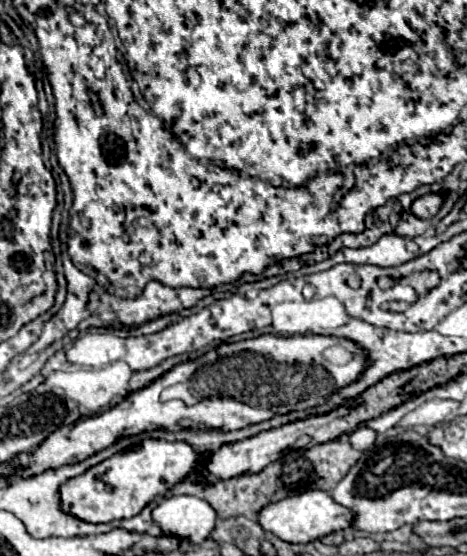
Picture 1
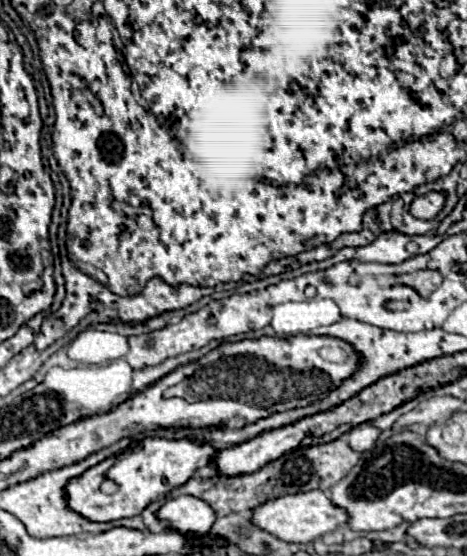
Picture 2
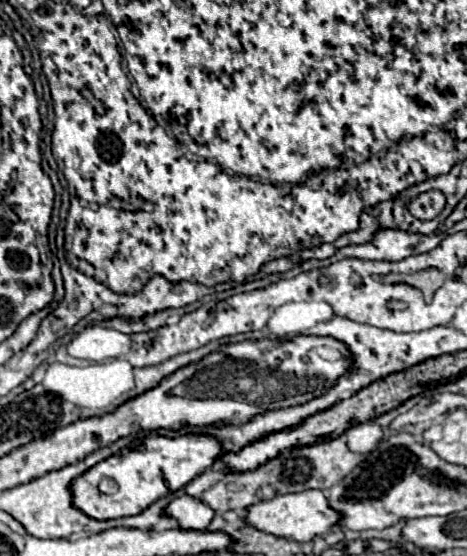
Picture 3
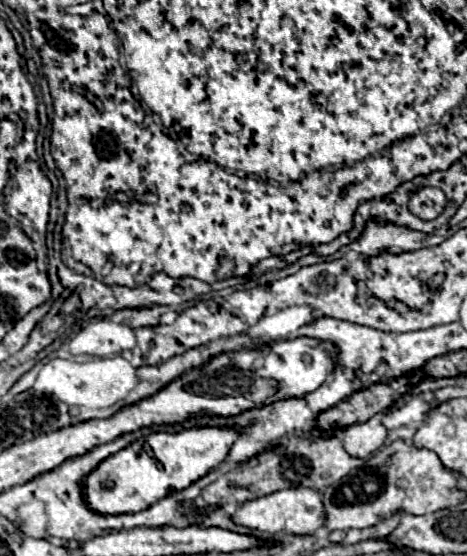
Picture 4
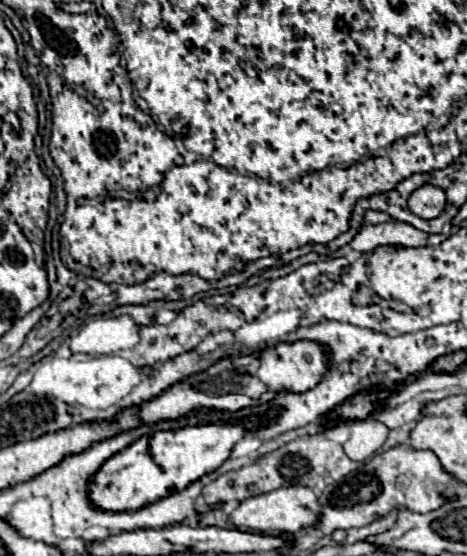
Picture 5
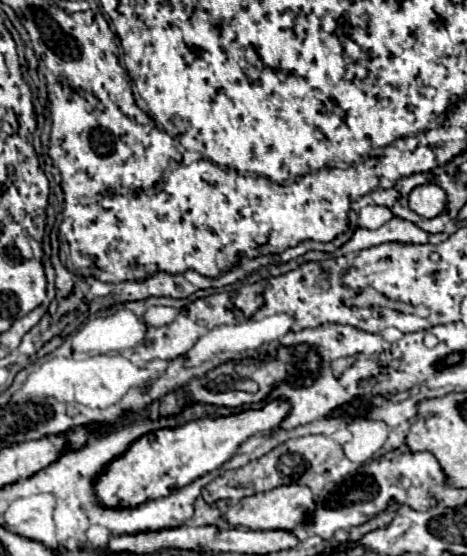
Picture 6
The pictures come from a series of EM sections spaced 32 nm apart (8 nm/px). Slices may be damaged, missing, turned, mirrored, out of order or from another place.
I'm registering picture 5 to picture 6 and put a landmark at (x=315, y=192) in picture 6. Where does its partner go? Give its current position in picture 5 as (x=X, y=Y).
(x=315, y=192)

